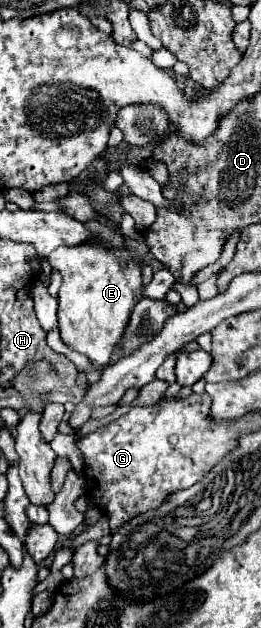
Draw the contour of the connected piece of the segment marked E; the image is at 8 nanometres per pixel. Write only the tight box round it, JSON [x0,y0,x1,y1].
[48,221,142,365]

